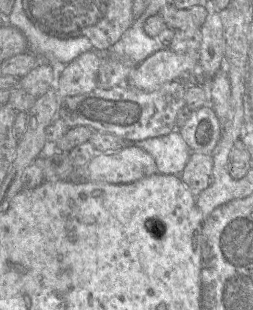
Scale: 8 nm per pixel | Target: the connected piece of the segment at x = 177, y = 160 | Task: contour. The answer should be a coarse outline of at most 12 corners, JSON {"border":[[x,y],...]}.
{"border":[[178,130],[127,142],[160,174],[180,175],[192,153]]}

